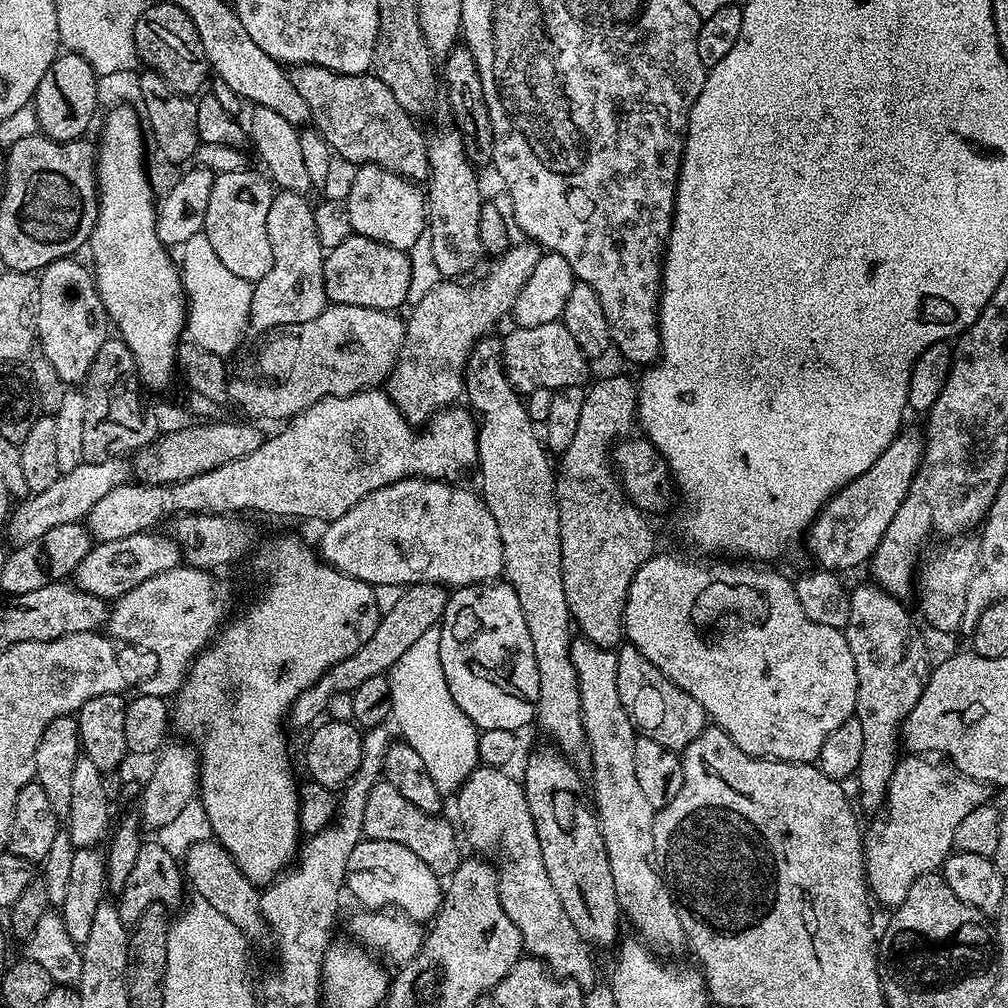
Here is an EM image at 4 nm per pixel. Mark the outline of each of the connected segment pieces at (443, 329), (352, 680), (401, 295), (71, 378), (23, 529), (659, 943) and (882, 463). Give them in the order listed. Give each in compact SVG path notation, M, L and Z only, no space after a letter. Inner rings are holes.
M535 242L509 247L493 263L496 265L492 272L486 273L481 280L464 284L468 282L441 279L421 301L411 305L412 317L407 317L404 341L386 381L389 398L409 425L423 425L437 412L455 405L459 396L461 399L464 371L474 346L491 333L488 331L495 326L496 319L515 305L516 295L534 274L534 266L538 266L541 255L542 249Z
M413 584L392 606L381 615L380 624L375 628L371 641L364 643L358 650L335 664L332 669L324 672L322 678L313 687L315 692L324 696L324 701L329 703L336 695L347 695L366 682L369 678L383 676L389 673L406 652L421 637L426 630L435 627L442 619L445 606L448 604L449 593L443 585L439 584Z
M353 234L338 246L327 249L324 278L325 294L332 304L378 308L382 312L400 310L400 307L409 303L411 258L408 252L394 246Z
M65 258L50 262L39 273L38 318L36 338L39 351L58 370L65 386L76 386L84 381L94 354L102 350L102 342L110 338L108 311L96 289L96 278L76 261ZM109 328L109 332L108 332Z
M116 458L97 464L82 462L74 466L74 470L63 473L48 489L29 495L23 502L17 503L20 505L11 509L6 520L9 540L7 543L19 546L26 542L34 542L34 538L42 538L42 534L46 534L46 530L54 530L54 526L83 521L94 502L98 502L106 494L110 494L110 490L125 483L126 476L120 463Z
M576 638L572 642L570 658L578 674L586 752L592 755L591 799L598 813L600 833L606 842L610 870L614 873L614 890L627 923L629 920L640 931L639 939L657 953L668 952L685 943L686 937L682 918L678 918L676 900L650 855L654 846L656 812L650 802L646 802L646 794L642 794L634 775L634 742L638 733L622 706L622 698L618 698L616 652Z
M901 431L882 450L878 462L866 470L854 482L850 482L839 492L834 493L820 513L812 521L806 533L806 544L816 555L821 569L844 574L847 568L856 568L859 564L867 565L878 542L882 542L882 534L886 534L886 526L898 514L898 506L902 506L902 498L906 498L910 482L924 456L924 441L921 433Z

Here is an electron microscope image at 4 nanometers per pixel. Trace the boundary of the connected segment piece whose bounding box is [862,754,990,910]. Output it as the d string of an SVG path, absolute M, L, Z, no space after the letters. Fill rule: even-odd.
M908 754L897 759L896 769L888 783L888 795L882 809L882 815L872 824L872 829L863 833L864 871L868 877L868 887L874 890L874 896L888 907L896 909L906 898L910 886L926 872L936 872L944 861L952 855L954 849L954 830L962 823L962 818L978 806L989 803L989 785L979 780L969 780L959 775L951 763L939 764L939 759L924 754Z

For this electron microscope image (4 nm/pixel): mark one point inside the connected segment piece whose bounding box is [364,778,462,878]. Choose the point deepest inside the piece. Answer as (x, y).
(388, 816)

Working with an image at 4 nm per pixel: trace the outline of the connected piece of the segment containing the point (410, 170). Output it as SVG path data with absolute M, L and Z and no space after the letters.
M294 64L287 69L288 81L302 94L302 102L306 102L311 123L325 142L344 160L349 160L352 166L362 164L380 164L386 170L397 172L413 182L424 182L428 178L428 140L420 133L415 119L408 115L402 106L398 106L398 98L374 74L342 74L317 64Z

